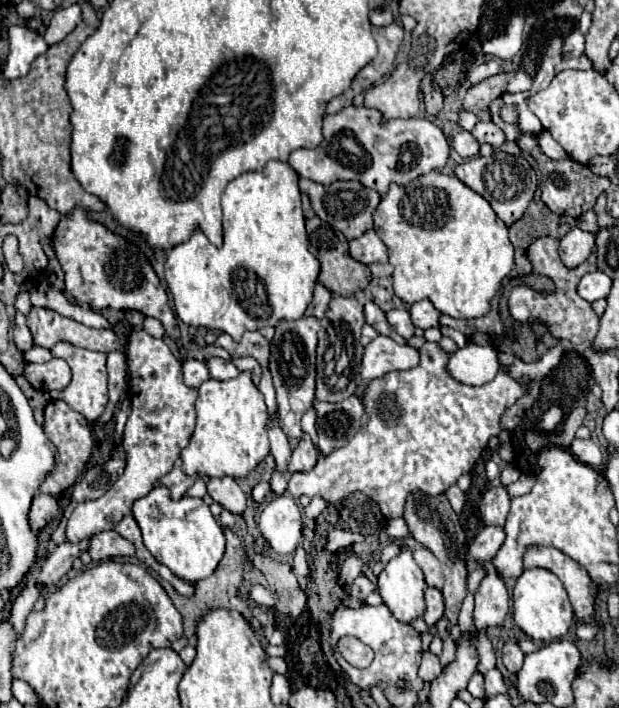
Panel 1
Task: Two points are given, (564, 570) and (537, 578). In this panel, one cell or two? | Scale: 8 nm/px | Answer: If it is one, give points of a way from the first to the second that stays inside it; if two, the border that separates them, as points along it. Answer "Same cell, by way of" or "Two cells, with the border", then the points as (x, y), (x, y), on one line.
Two cells, with the border (523, 570), (544, 568), (549, 570), (549, 572), (553, 572), (561, 580), (569, 595), (569, 600), (574, 610), (575, 622)

